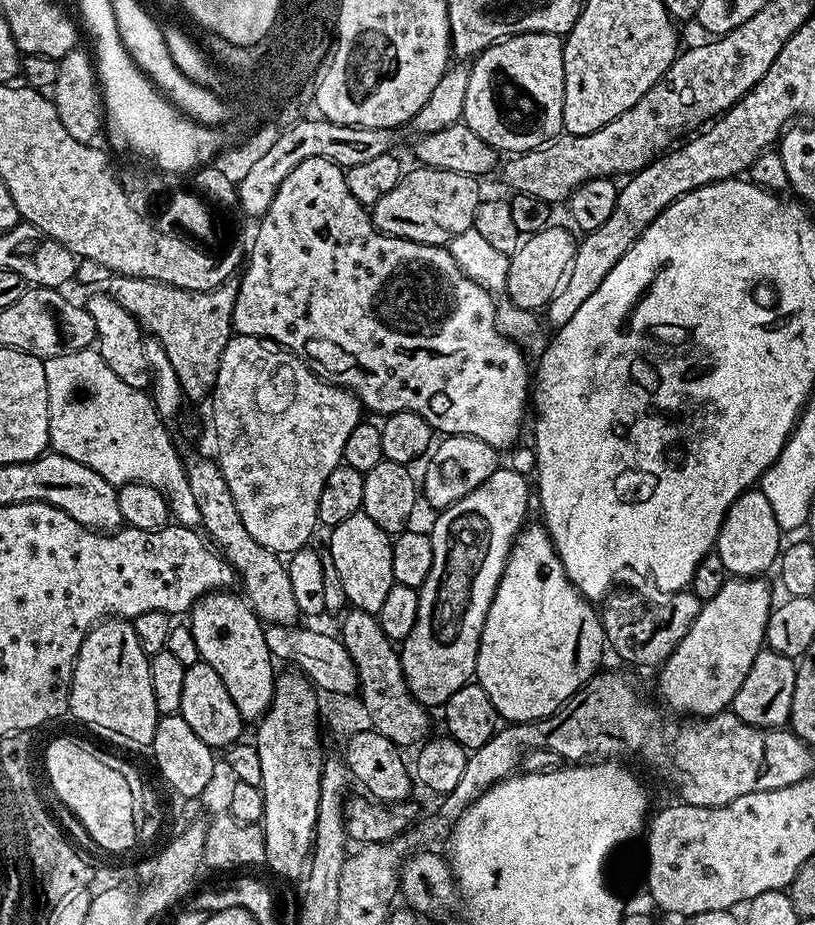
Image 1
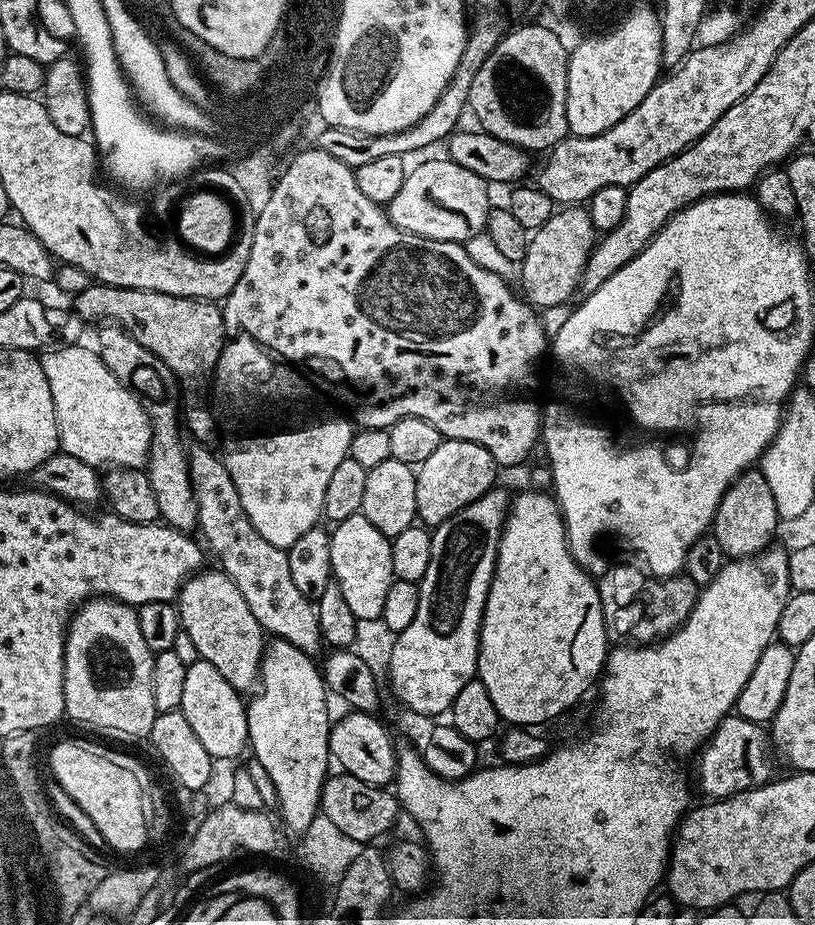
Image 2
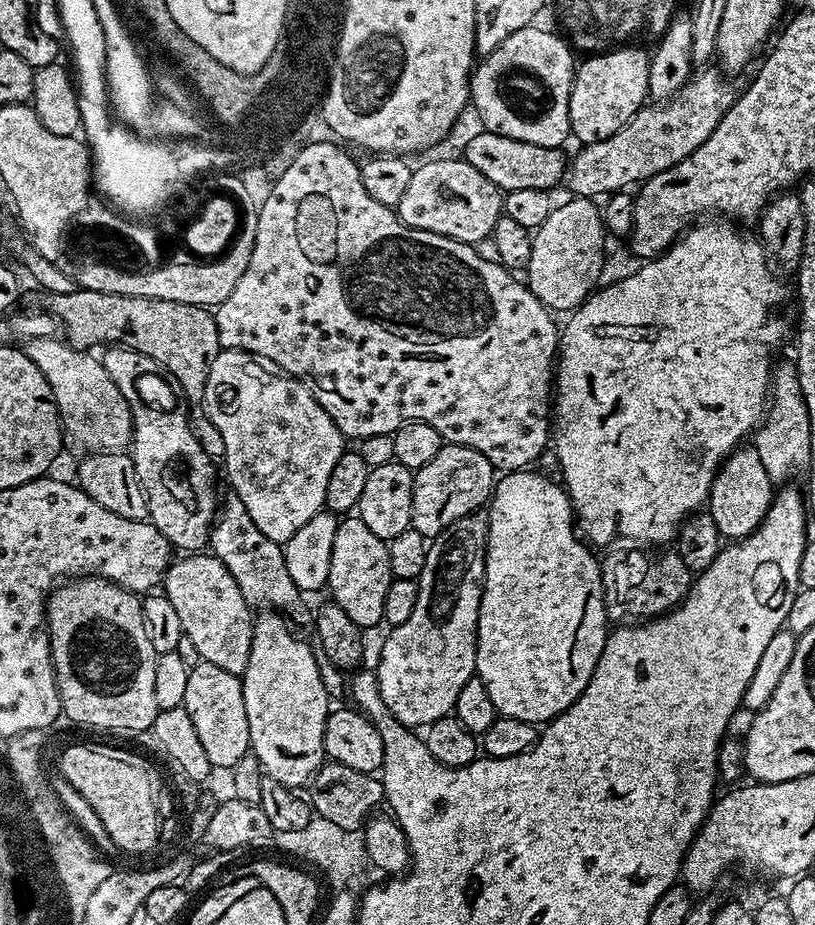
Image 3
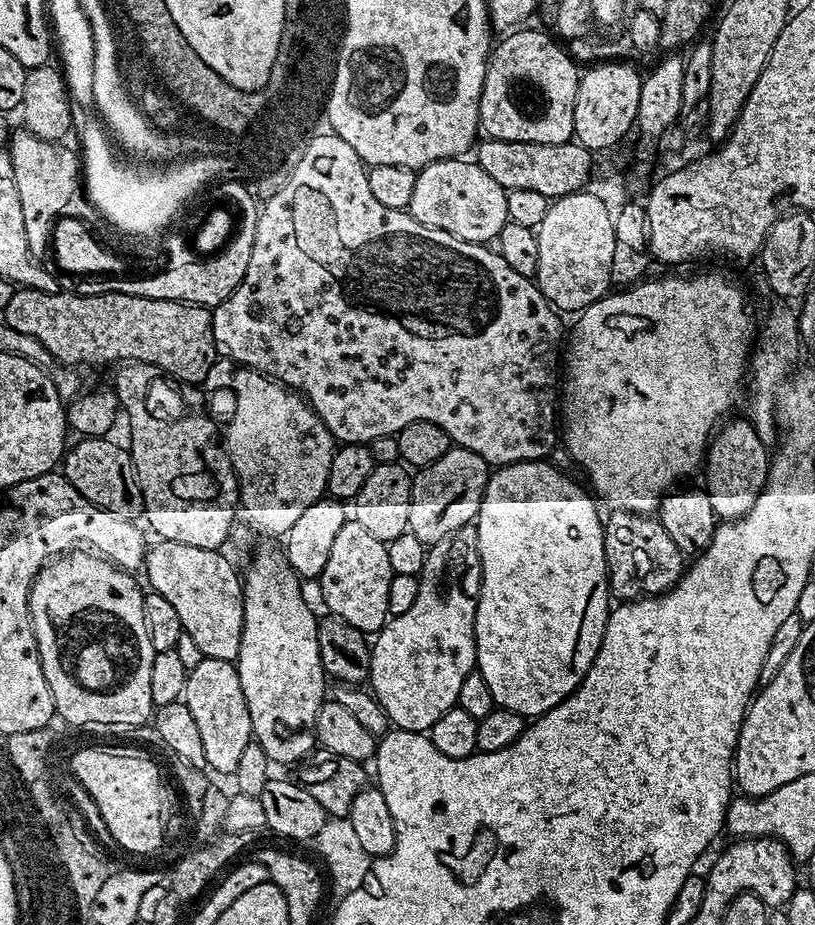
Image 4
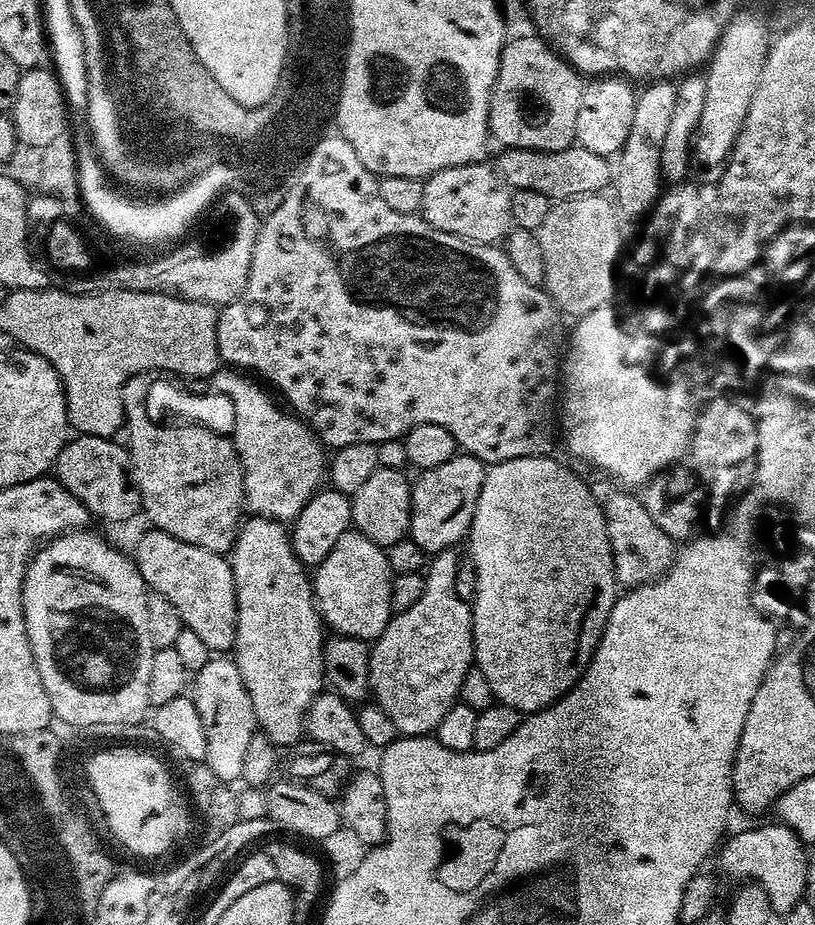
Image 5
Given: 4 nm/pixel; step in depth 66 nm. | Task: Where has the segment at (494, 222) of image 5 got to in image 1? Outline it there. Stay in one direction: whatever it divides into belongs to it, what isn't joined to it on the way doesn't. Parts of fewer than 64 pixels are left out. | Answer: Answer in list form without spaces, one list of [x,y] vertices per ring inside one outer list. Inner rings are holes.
[[[416,166],[413,172],[405,171],[401,175],[398,186],[394,186],[394,190],[390,190],[390,194],[382,194],[382,198],[378,198],[378,202],[371,205],[372,224],[380,232],[413,240],[419,244],[447,245],[456,235],[460,235],[473,227],[474,214],[482,199],[480,184],[481,181],[477,177],[458,174],[454,170]]]

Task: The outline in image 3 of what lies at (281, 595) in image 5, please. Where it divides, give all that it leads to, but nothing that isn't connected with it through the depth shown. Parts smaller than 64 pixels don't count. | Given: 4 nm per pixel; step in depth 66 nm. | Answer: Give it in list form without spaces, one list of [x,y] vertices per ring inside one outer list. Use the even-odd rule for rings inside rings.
[[[264,610],[260,613],[255,617],[252,626],[250,658],[246,662],[242,677],[246,718],[250,730],[248,742],[251,751],[260,759],[260,767],[265,773],[282,782],[287,788],[296,790],[301,787],[299,784],[307,785],[325,763],[324,724],[328,721],[330,699],[326,687],[322,684],[322,678],[319,677],[319,668],[309,641],[299,640],[288,620],[279,611]]]

